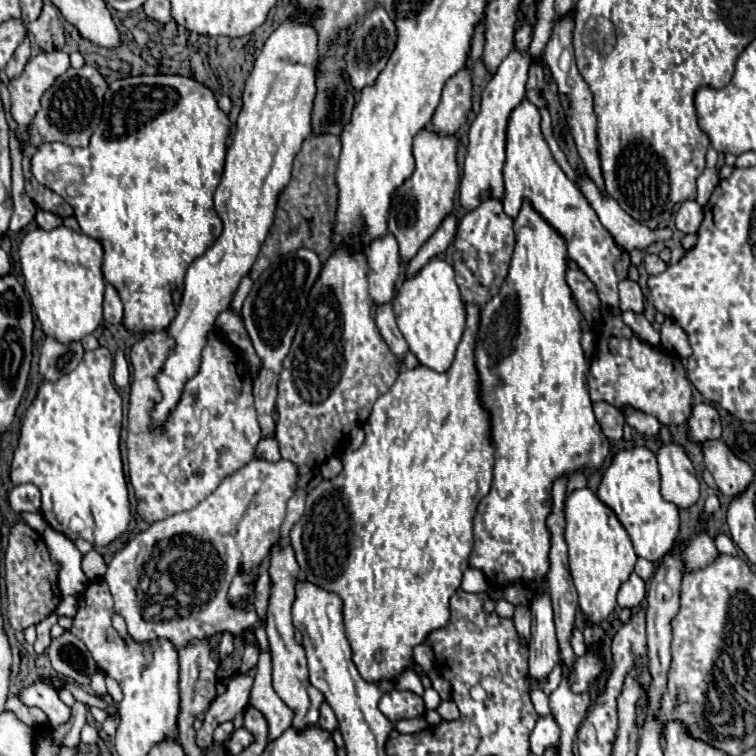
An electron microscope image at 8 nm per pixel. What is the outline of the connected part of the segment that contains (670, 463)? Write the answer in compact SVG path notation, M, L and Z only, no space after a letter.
M668 442L660 446L656 456L662 476L662 496L678 508L690 508L700 496L700 484L688 454L680 444Z

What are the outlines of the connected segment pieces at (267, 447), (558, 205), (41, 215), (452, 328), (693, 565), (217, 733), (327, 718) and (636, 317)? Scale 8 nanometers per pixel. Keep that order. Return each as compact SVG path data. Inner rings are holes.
M274 436L260 438L260 442L258 442L258 446L256 446L256 458L260 458L260 460L268 460L268 462L276 462L276 460L280 460L278 440L276 440Z
M522 100L508 118L506 126L506 164L504 164L504 212L510 218L516 218L522 202L530 200L532 206L548 220L568 244L568 258L574 260L580 270L594 282L600 300L614 312L618 308L618 282L626 276L630 258L624 250L620 250L610 236L610 232L600 224L596 212L584 198L584 194L566 178L566 174L556 164L544 136L540 132L540 112L530 100Z
M38 210L36 212L36 226L42 228L42 230L50 230L50 228L58 228L62 224L62 218L52 214L52 212L46 212L46 210Z
M430 258L422 270L402 280L392 306L398 328L420 364L436 372L446 372L454 360L456 346L466 326L466 310L454 282L454 268L442 258Z
M702 532L696 538L688 540L688 546L684 550L684 562L686 562L686 572L690 570L698 570L704 568L708 564L712 564L716 558L720 556L720 552L714 546L714 540Z
M222 722L222 724L218 724L218 726L216 726L216 730L214 730L214 742L224 744L224 742L230 738L230 734L232 734L232 732L234 732L232 722Z
M326 702L320 704L320 720L318 720L318 724L328 732L334 732L338 728L338 720L334 720L334 712Z
M620 312L620 318L624 320L624 324L646 344L656 346L660 342L660 334L650 326L650 322L644 318L644 314L636 314L636 312Z

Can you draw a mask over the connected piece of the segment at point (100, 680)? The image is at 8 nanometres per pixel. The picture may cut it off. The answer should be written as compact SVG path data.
M96 672L96 674L92 676L92 684L90 684L90 688L92 688L92 692L94 692L96 696L100 696L100 698L104 698L104 696L108 694L106 684L104 684L104 674L102 674L102 672Z

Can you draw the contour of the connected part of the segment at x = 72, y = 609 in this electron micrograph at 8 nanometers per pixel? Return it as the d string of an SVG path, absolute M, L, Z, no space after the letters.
M64 596L62 602L56 608L56 614L58 616L70 616L72 618L76 614L76 610L78 610L78 600L74 596Z

